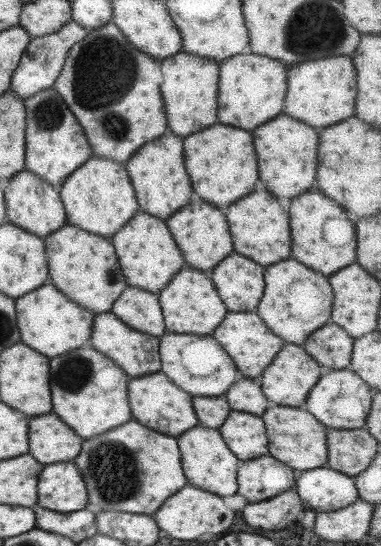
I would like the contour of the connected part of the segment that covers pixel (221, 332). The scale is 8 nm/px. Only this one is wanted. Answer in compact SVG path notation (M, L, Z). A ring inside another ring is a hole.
M255 311L252 313L226 313L222 321L216 325L216 329L214 329L211 336L213 338L216 337L217 343L222 345L222 349L234 361L233 364L236 365L235 368L238 369L238 373L242 373L244 377L258 377L258 375L262 375L263 369L270 365L270 362L278 353L278 349L284 345L264 325L264 322L262 322Z

